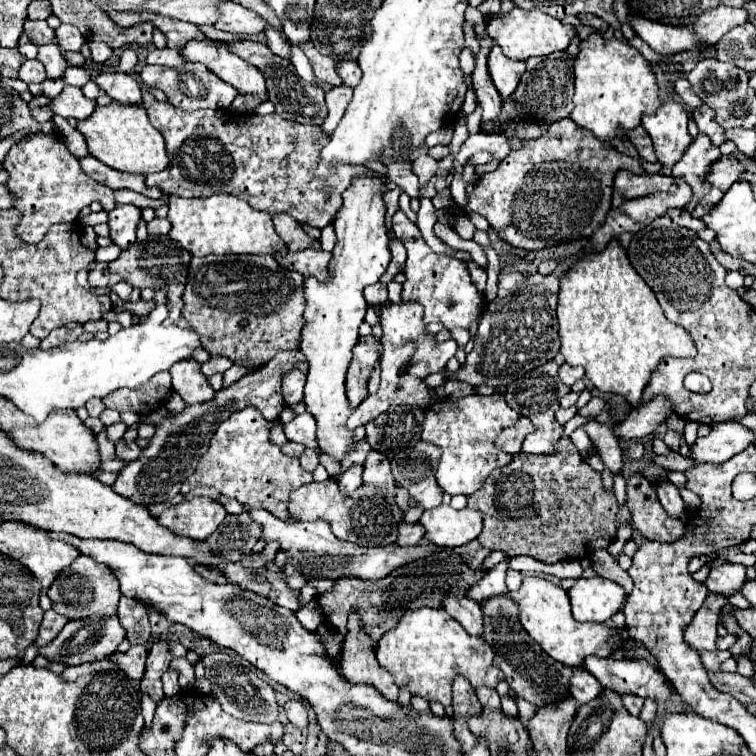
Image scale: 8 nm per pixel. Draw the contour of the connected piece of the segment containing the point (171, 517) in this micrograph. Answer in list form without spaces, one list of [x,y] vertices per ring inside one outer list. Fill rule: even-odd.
[[[193,497],[191,501],[181,501],[181,503],[165,509],[159,515],[159,523],[177,535],[191,537],[195,541],[205,541],[219,527],[219,523],[225,519],[225,515],[227,515],[227,511],[219,501],[209,499],[209,497]]]

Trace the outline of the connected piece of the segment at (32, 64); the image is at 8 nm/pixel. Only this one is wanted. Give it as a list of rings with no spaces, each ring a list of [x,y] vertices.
[[[27,59],[19,69],[19,79],[25,83],[45,81],[45,67],[37,59]]]

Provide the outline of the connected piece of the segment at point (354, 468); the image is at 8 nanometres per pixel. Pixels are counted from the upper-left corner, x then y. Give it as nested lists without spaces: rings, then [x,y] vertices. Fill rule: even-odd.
[[[351,465],[341,477],[339,477],[339,489],[343,495],[353,495],[359,487],[361,487],[361,473],[363,473],[363,465]]]

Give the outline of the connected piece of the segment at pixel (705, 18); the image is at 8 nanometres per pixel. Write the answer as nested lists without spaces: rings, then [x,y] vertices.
[[[719,5],[717,9],[705,11],[693,25],[693,33],[703,47],[713,47],[729,29],[747,21],[747,11],[743,7],[725,7]]]

